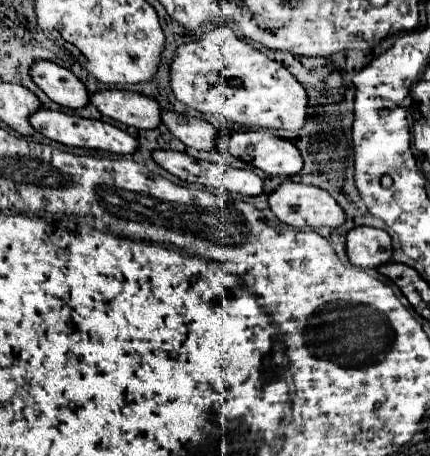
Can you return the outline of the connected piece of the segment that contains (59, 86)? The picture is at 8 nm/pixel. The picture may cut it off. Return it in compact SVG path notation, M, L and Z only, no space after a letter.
M36 61L30 69L34 83L58 105L68 109L82 109L90 103L86 85L68 69L52 61Z

